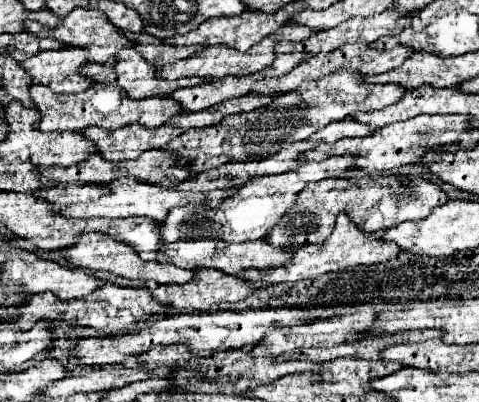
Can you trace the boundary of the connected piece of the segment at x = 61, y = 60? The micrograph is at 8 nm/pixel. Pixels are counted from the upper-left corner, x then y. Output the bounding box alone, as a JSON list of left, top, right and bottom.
[19,48,93,94]

